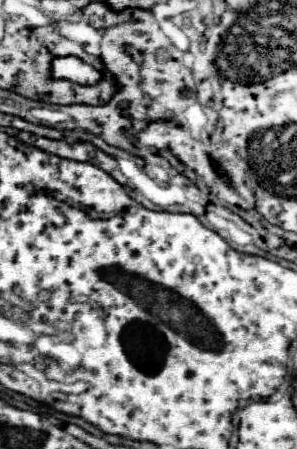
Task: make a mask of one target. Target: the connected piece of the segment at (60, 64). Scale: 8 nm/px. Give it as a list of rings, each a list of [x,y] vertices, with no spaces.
[[[58,57],[52,61],[54,79],[68,79],[80,85],[94,85],[102,77],[92,65],[84,63],[78,57]]]

